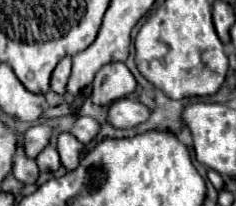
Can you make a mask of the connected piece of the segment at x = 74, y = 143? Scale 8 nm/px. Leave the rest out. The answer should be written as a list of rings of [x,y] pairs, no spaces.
[[[61,133],[57,139],[57,151],[61,157],[61,165],[67,171],[73,171],[81,163],[81,157],[85,153],[85,145],[79,143],[71,133]]]

